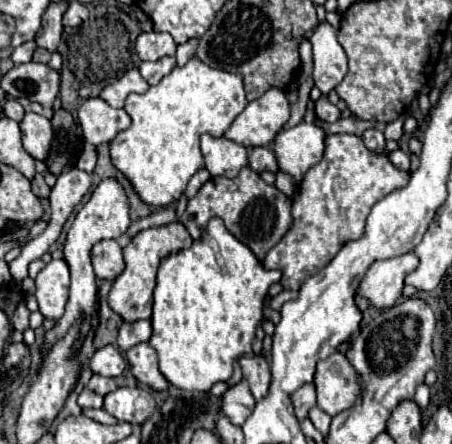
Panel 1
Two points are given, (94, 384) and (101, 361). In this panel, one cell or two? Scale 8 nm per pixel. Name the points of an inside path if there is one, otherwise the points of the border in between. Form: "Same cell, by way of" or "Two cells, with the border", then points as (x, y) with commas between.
Two cells, with the border (94, 374), (103, 375), (104, 377), (115, 378), (117, 380)

